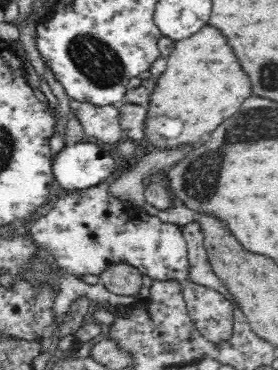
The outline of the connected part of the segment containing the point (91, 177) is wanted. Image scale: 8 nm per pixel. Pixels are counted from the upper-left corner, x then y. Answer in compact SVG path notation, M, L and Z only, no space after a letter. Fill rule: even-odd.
M100 142L65 144L52 159L52 175L67 192L90 189L110 180L117 163Z

